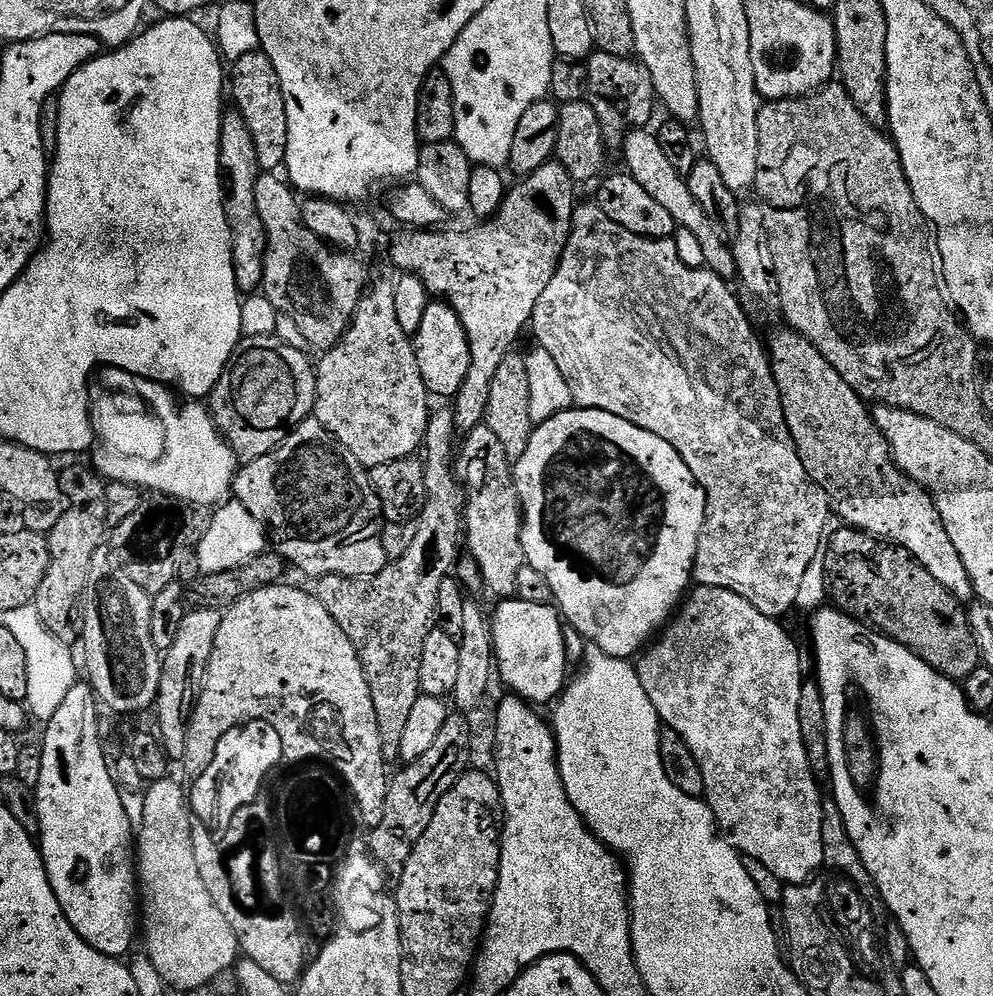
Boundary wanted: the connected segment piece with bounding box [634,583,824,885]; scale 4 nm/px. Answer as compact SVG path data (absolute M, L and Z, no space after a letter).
M708 584L705 588L693 587L687 593L678 611L671 617L670 623L659 633L660 641L657 644L649 643L643 649L639 659L635 661L634 667L661 721L678 734L682 734L686 746L690 746L690 754L694 754L698 762L698 770L702 770L703 799L728 843L740 853L741 857L749 856L762 862L777 881L784 880L783 882L789 885L798 884L815 877L812 875L824 864L822 806L820 805L822 791L820 792L819 786L816 785L817 773L813 772L806 758L806 746L802 746L802 730L798 726L798 694L802 683L800 652L796 649L795 642L788 637L787 630L780 625L783 623L779 619L762 614L757 608L750 606L750 602L746 602L746 598L742 598L731 587L716 584Z

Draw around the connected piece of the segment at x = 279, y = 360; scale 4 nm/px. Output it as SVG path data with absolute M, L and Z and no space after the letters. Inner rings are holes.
M275 334L245 335L237 343L232 357L224 363L224 373L217 378L206 400L216 429L233 453L259 454L276 447L284 440L289 425L313 411L316 373L313 361L303 355L301 349L280 340Z

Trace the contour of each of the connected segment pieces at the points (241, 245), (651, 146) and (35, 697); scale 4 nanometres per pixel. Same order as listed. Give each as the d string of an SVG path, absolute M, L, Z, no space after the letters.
M235 110L225 111L220 122L220 170L223 183L226 185L224 209L228 219L228 228L232 231L232 266L236 271L236 287L240 289L241 293L252 294L261 287L264 281L264 227L254 206L254 186L262 169L259 162L256 161L254 138L250 138L250 130L246 126L246 122Z
M642 126L634 130L629 129L625 133L620 151L624 154L626 164L624 166L628 174L642 186L650 198L657 199L665 207L675 225L686 228L694 234L698 242L701 243L704 264L712 272L727 279L730 274L730 265L734 263L731 247L727 244L727 241L722 240L715 221L712 221L706 212L702 210L702 206L690 193L687 179L663 153L662 146L658 145L658 140L654 138L652 132Z
M35 603L23 604L3 613L2 622L18 643L22 650L26 650L26 674L28 675L28 689L26 690L26 708L40 719L47 722L52 717L54 710L62 706L62 698L66 698L70 687L68 680L68 648L65 641L57 636L52 636L50 630L42 622Z

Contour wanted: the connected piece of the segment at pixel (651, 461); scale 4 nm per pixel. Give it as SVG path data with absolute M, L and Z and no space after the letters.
M569 406L559 412L553 412L551 416L539 422L541 424L531 429L523 445L525 448L520 461L515 461L511 469L515 497L523 509L521 544L524 547L524 559L527 564L534 566L534 570L539 570L544 575L546 582L550 582L555 607L562 613L563 619L574 630L578 630L580 637L591 647L600 648L619 660L628 660L645 647L649 639L647 636L652 631L655 633L661 626L669 623L682 597L689 591L688 579L694 576L697 540L704 525L704 511L708 508L707 502L704 501L704 492L700 489L700 483L696 481L694 474L690 474L690 466L682 462L678 450L674 450L670 442L658 438L658 434L650 430L639 428L634 422L618 414L601 408Z

